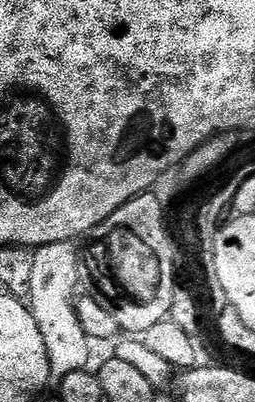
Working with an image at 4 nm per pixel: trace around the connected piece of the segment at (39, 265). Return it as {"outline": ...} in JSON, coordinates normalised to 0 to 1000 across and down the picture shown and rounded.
{"outline":[[[302,602],[208,604],[133,624],[141,662],[125,677],[125,719],[110,761],[157,808],[157,838],[173,838],[173,868],[188,868],[196,930],[235,948],[267,928],[341,920],[353,905],[361,848],[314,808],[290,756],[314,724],[314,614]]]}

